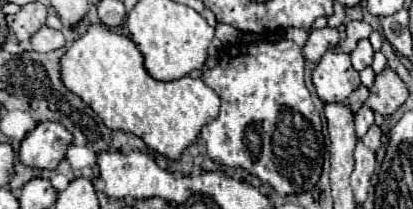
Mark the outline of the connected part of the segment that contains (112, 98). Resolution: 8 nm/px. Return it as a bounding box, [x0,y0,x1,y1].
[61,23,221,159]

